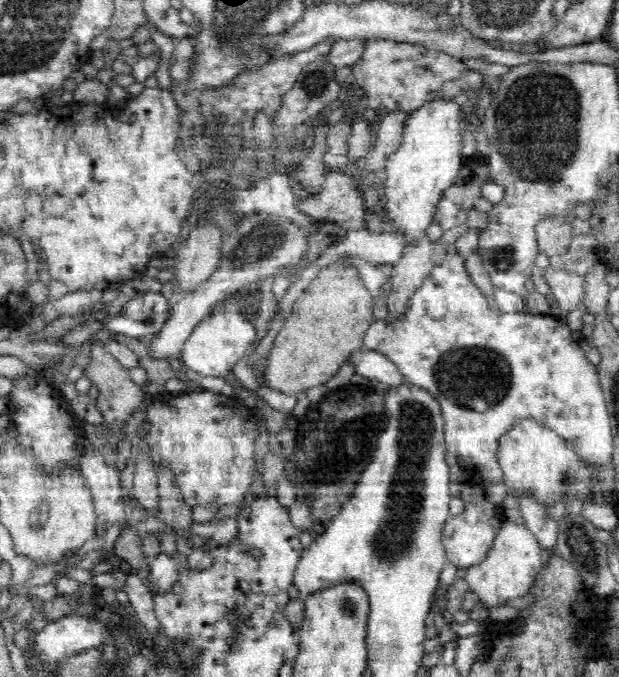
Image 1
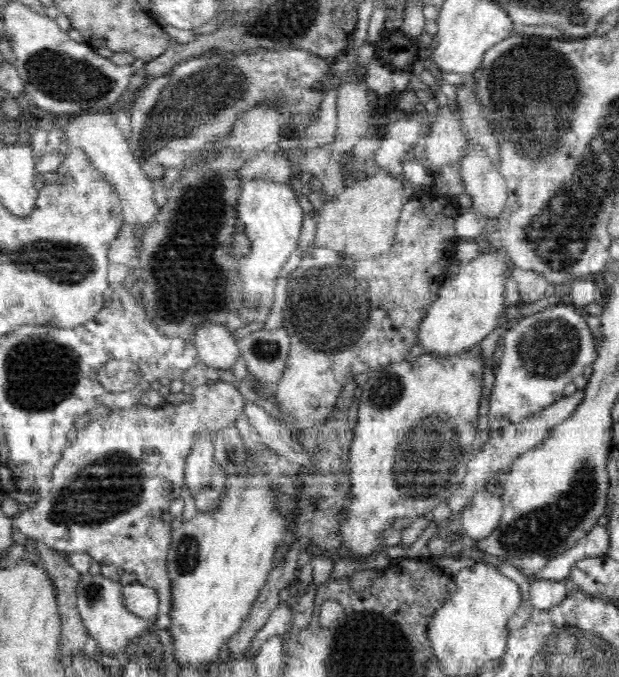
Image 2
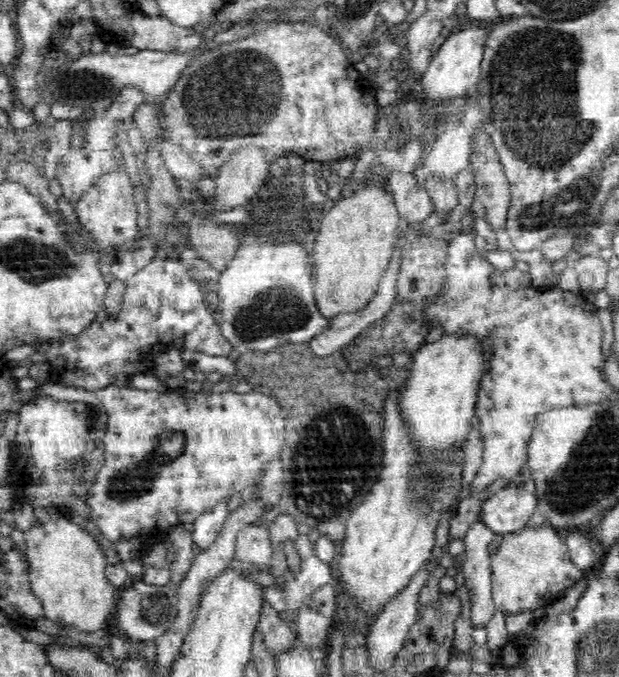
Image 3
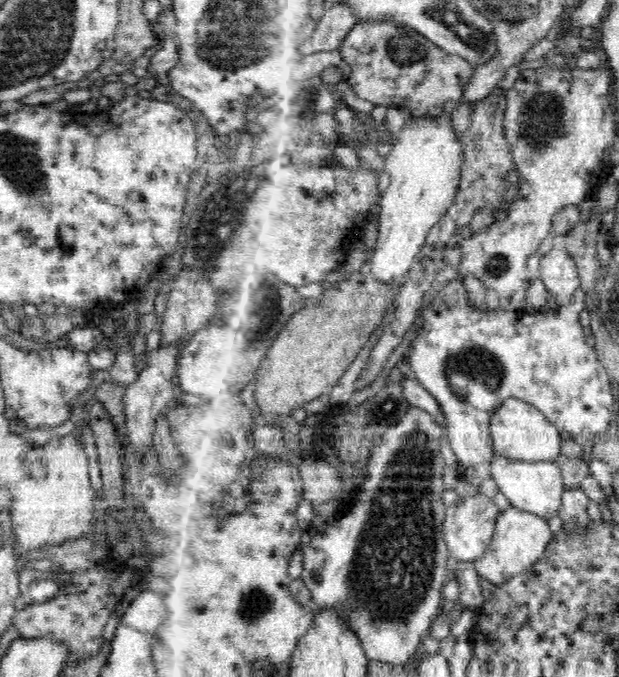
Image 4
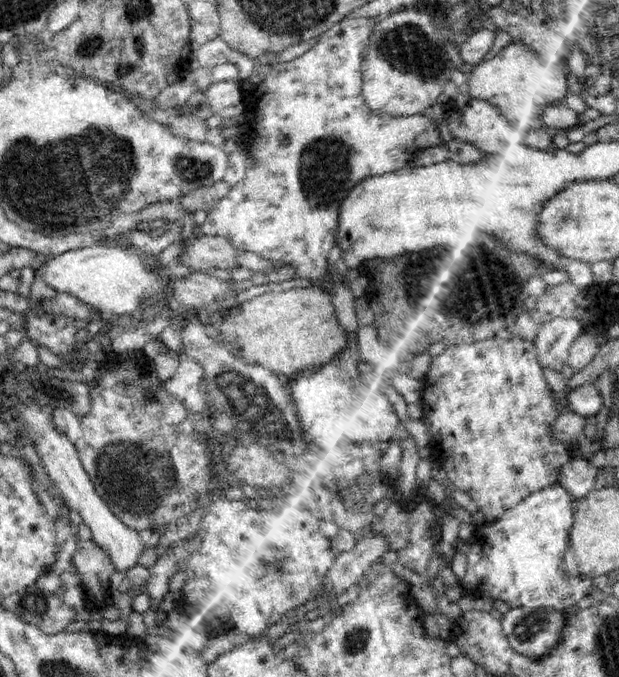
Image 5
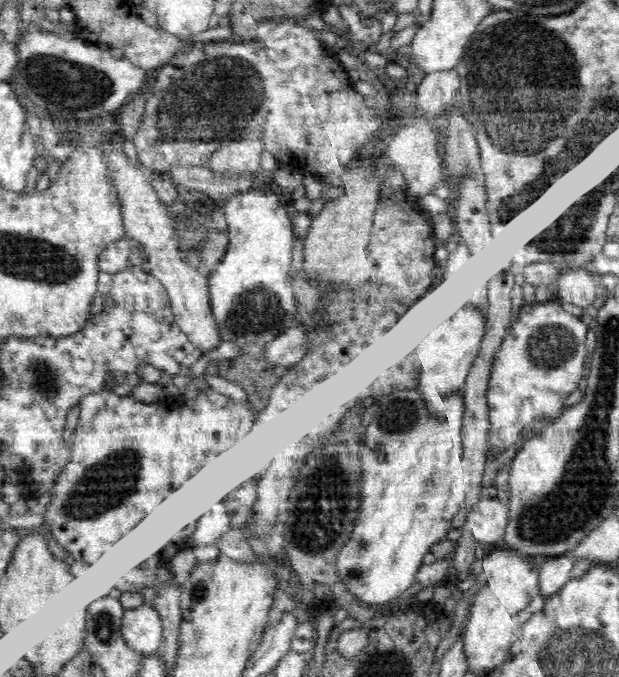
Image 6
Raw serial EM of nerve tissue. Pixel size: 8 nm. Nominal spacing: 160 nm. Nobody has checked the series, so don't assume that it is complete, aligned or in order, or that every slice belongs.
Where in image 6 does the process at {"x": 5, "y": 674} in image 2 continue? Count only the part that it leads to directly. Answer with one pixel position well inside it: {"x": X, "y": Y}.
{"x": 32, "y": 601}

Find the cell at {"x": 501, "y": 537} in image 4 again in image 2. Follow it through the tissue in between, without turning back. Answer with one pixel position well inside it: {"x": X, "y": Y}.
{"x": 469, "y": 634}

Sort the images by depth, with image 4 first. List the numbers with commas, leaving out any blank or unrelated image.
4, 1, 5, 3, 6, 2

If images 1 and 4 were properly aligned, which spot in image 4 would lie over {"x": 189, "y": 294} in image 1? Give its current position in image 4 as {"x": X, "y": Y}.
{"x": 188, "y": 302}

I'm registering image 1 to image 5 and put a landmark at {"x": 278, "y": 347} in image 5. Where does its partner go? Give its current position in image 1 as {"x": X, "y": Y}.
{"x": 314, "y": 279}

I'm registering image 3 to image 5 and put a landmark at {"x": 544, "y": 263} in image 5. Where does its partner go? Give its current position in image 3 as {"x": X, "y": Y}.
{"x": 340, "y": 536}

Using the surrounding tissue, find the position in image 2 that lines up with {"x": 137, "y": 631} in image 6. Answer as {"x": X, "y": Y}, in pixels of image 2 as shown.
{"x": 123, "y": 609}

